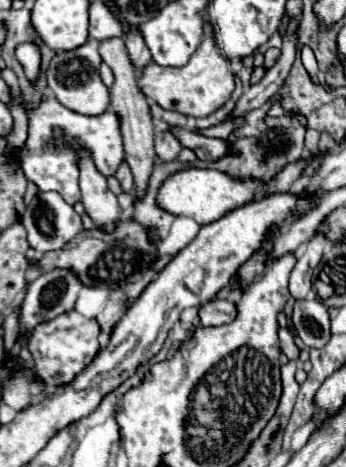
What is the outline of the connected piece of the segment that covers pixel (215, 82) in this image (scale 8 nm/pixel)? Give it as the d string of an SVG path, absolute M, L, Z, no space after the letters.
M204 23L204 33L206 33L204 41L200 43L196 53L190 57L190 61L184 67L172 69L172 67L160 67L156 63L150 63L140 75L138 85L142 93L154 99L162 109L178 111L188 117L208 117L228 101L234 89L234 75L230 71L230 61L222 57L220 51L216 49L210 23Z

